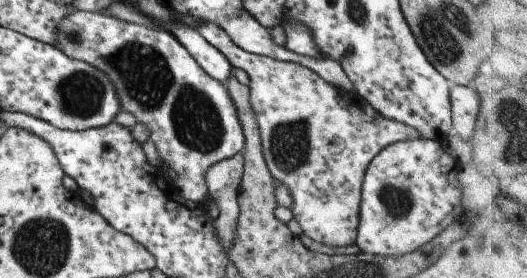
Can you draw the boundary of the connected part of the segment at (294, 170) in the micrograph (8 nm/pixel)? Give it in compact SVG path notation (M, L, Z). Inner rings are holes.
M198 22L195 30L226 56L233 68L244 70L249 77L249 102L261 137L264 163L274 180L281 181L293 197L290 209L306 237L338 247L355 243L361 198L361 181L367 165L388 144L421 137L409 125L385 118L367 104L360 94L344 92L322 80L315 72L295 62L253 54L238 47L229 35L212 22Z

